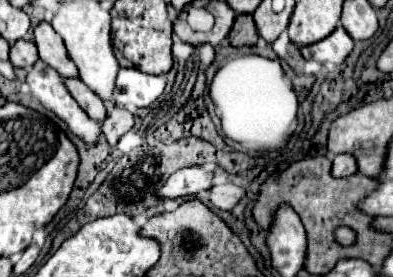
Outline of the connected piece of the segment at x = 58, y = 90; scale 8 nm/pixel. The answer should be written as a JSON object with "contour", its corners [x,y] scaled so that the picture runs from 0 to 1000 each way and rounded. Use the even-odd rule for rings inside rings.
{"contour":[[[97,217],[76,260],[66,296],[81,318],[81,339],[122,390],[132,397],[153,433],[173,448],[173,469],[183,484],[198,484],[224,520],[244,520],[254,505],[254,469],[239,433],[224,426],[224,412],[209,404],[198,368],[173,332],[163,282],[122,238],[112,217]]]}

